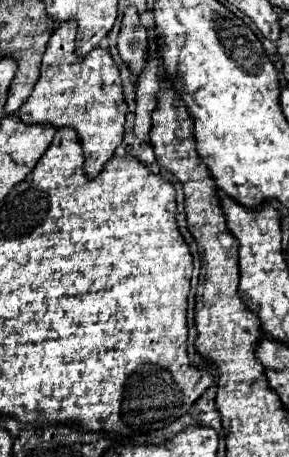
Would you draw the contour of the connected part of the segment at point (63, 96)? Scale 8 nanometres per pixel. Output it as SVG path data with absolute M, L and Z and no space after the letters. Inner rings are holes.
M59 24L55 28L55 32L51 34L51 40L47 44L47 50L43 54L41 76L39 76L31 96L19 108L17 114L25 124L51 124L55 128L63 128L63 126L75 128L79 132L83 152L85 152L85 172L89 178L95 178L103 170L105 162L109 158L113 158L117 144L123 140L127 102L125 102L121 78L119 78L119 68L113 62L109 50L97 46L97 48L93 48L93 52L89 52L85 56L77 56L75 54L75 32L77 32L77 24Z

